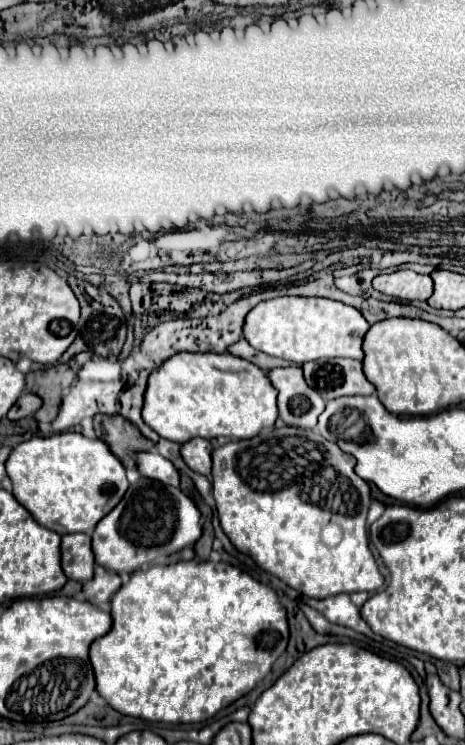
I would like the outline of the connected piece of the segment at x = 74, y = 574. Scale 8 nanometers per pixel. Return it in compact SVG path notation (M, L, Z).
M88 534L62 536L62 568L70 580L90 580L94 576L92 538Z

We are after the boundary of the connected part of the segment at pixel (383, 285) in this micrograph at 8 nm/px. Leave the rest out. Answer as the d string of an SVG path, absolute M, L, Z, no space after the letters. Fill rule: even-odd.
M396 270L392 274L380 274L374 278L372 286L374 290L398 300L428 300L434 292L432 278L412 270Z

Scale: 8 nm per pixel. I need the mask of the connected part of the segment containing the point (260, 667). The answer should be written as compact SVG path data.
M190 560L190 562L168 564L168 566L150 566L146 570L134 572L130 582L124 584L112 596L112 620L114 620L112 630L106 636L94 640L92 648L90 648L90 660L92 660L92 666L96 670L96 690L120 714L128 714L128 716L150 720L150 722L196 724L196 722L204 722L204 720L212 718L216 712L220 712L222 708L226 708L234 700L248 694L272 670L272 664L278 660L280 654L286 652L286 646L288 646L286 608L280 604L276 592L270 586L254 580L244 570L240 570L232 564L226 564L226 562L216 564L216 562Z

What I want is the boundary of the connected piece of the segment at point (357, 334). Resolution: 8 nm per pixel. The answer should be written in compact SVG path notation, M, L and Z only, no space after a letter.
M282 296L274 300L260 302L246 316L244 338L260 352L284 358L296 364L304 364L318 358L356 358L362 360L362 340L368 332L370 324L360 314L360 310L346 306L328 298L298 298L298 296Z

